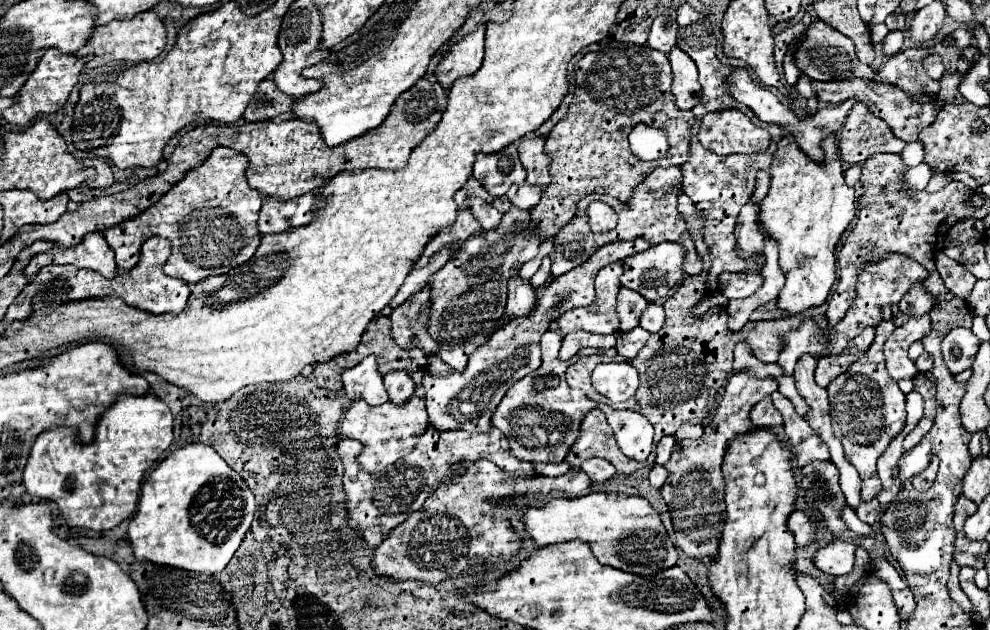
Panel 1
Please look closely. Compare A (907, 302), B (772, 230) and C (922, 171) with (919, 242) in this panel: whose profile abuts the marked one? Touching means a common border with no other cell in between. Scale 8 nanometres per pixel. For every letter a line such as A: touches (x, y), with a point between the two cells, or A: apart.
A: touches (928, 289)
B: touches (855, 213)
C: touches (903, 183)

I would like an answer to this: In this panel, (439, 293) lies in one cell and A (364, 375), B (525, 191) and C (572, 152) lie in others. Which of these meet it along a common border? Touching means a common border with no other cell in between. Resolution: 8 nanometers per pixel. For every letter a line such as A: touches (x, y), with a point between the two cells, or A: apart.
A: apart
B: touches (520, 208)
C: touches (535, 224)

